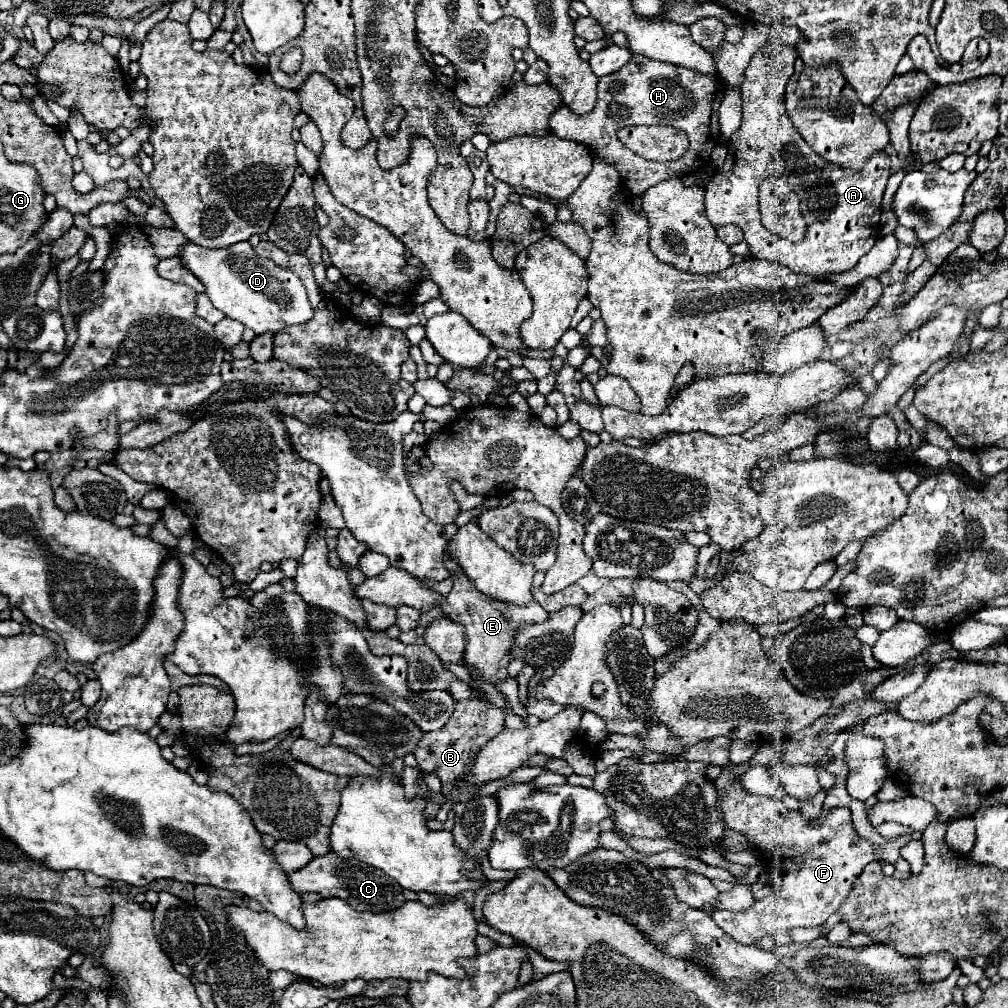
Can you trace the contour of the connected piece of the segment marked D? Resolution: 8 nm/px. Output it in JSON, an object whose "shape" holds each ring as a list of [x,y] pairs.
{"shape":[[[186,239],[186,243],[180,245],[180,253],[174,257],[178,257],[180,263],[202,281],[206,295],[216,309],[226,317],[244,323],[258,335],[266,331],[278,333],[286,325],[312,319],[312,307],[302,281],[294,273],[280,269],[274,261],[258,257],[248,241],[224,249],[206,249]]]}

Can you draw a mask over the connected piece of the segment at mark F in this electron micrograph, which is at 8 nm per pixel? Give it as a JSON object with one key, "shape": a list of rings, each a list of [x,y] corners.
{"shape":[[[736,781],[726,789],[724,815],[728,827],[744,833],[762,853],[760,857],[782,853],[774,855],[774,863],[770,863],[774,869],[778,869],[776,873],[782,877],[782,887],[764,901],[756,901],[756,917],[748,919],[746,911],[716,909],[712,913],[712,919],[742,945],[754,945],[762,937],[774,937],[776,931],[822,925],[842,905],[848,891],[852,889],[852,881],[870,861],[886,859],[894,863],[900,857],[902,845],[912,839],[910,835],[898,835],[888,839],[880,849],[872,841],[858,835],[850,819],[850,809],[846,807],[822,811],[818,819],[806,821],[802,811],[788,811],[778,799],[742,793]]]}

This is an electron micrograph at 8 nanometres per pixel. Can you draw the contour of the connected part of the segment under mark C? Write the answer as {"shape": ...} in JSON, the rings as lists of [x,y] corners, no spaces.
{"shape":[[[330,851],[324,857],[314,857],[308,865],[304,865],[298,871],[288,871],[288,881],[296,893],[304,891],[316,891],[322,897],[340,897],[348,905],[356,907],[358,911],[372,911],[372,913],[382,913],[382,911],[392,911],[404,903],[402,887],[382,873],[380,869],[374,869],[370,865],[364,865],[362,861],[356,859],[342,859],[338,853]]]}

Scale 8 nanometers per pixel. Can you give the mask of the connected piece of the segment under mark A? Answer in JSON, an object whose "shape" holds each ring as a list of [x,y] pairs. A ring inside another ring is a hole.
{"shape":[[[768,43],[764,45],[764,49],[760,49],[760,53],[756,53],[756,57],[752,57],[750,65],[744,71],[744,81],[742,81],[742,125],[740,129],[730,137],[728,143],[728,155],[722,167],[716,169],[716,173],[712,175],[710,183],[704,187],[706,191],[706,215],[710,219],[710,223],[720,229],[720,225],[736,225],[744,231],[744,241],[750,247],[750,253],[756,259],[766,259],[766,261],[774,261],[774,263],[782,263],[786,267],[790,267],[794,273],[798,275],[814,275],[814,277],[824,277],[830,273],[844,273],[850,271],[860,257],[864,257],[876,243],[876,239],[880,237],[880,201],[884,195],[884,187],[886,181],[890,177],[890,157],[884,151],[876,151],[864,165],[864,169],[860,171],[852,171],[846,167],[832,165],[826,163],[820,155],[816,155],[806,141],[802,139],[802,135],[796,131],[796,127],[792,125],[786,107],[784,107],[784,93],[786,93],[786,85],[790,75],[794,73],[794,61],[796,61],[796,49],[786,47],[786,45],[774,45]],[[782,167],[792,167],[790,175],[786,175],[784,179],[788,183],[796,183],[796,195],[800,199],[800,211],[802,217],[806,221],[806,235],[800,243],[790,243],[788,239],[770,233],[768,229],[764,229],[762,221],[760,221],[760,211],[758,211],[758,187],[766,177],[772,177],[774,173],[780,175]],[[798,171],[798,181],[792,179],[792,175]]]}

